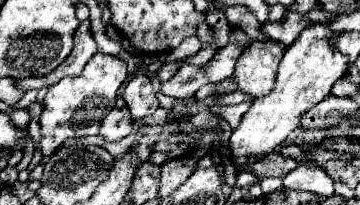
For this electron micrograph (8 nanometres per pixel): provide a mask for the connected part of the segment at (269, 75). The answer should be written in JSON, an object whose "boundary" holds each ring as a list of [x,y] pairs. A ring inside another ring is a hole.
{"boundary":[[[252,41],[252,45],[240,55],[232,75],[238,91],[254,99],[268,95],[275,83],[282,55],[284,45],[278,41]]]}

